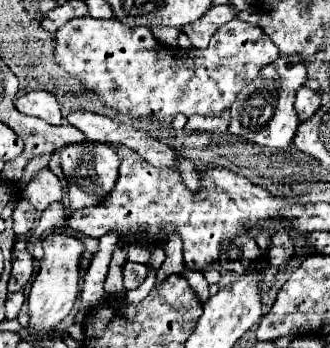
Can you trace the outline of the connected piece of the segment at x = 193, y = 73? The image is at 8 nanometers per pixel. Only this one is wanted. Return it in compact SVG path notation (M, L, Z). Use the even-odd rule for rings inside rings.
M74 18L56 32L56 64L98 94L110 108L130 116L152 116L158 124L170 124L178 112L220 114L232 106L236 92L252 82L260 68L278 58L270 36L240 18L222 26L204 50L168 50L156 44L152 32L142 26L124 26L118 20Z

